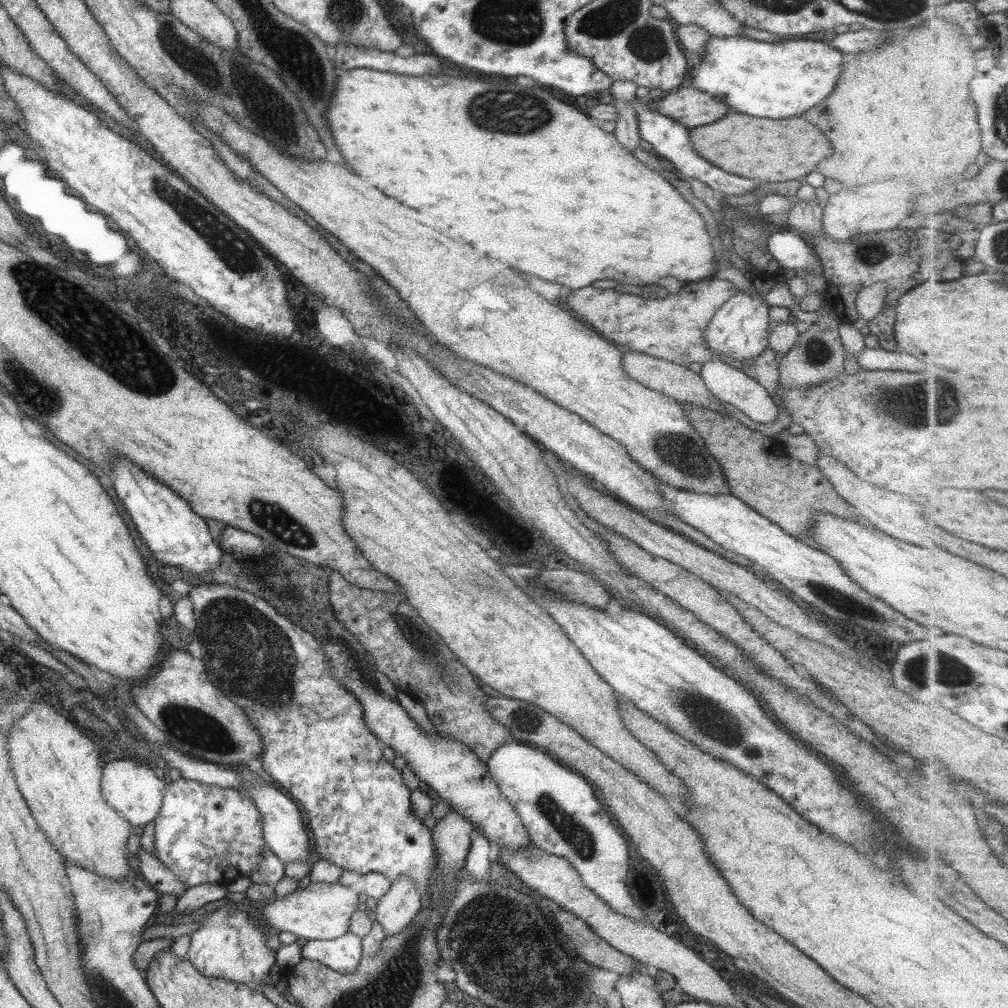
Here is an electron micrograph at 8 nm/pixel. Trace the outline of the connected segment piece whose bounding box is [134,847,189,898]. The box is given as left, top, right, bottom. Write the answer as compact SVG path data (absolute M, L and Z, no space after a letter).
M141 847L134 855L139 859L137 874L156 893L173 894L178 898L189 888L183 882L179 882L161 861L153 857L152 853Z

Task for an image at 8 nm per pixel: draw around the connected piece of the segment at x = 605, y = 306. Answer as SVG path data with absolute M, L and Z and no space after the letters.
M701 279L686 282L681 290L661 300L647 300L635 294L613 289L598 290L591 285L571 291L566 303L574 316L588 324L609 342L629 351L637 351L678 365L704 363L714 354L704 343L703 335L714 312L739 290L729 281Z

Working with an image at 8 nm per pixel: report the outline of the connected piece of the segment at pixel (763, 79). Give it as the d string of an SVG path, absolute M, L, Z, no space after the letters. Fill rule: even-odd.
M741 35L727 38L710 36L706 40L704 56L700 56L698 65L692 68L693 76L688 77L685 85L697 87L741 114L751 114L755 118L771 118L771 120L791 118L813 108L815 104L819 104L823 98L827 98L833 92L837 84L837 76L841 74L843 58L842 53L819 40L766 42Z

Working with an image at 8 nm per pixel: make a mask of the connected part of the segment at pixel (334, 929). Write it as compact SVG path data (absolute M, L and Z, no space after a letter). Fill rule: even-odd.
M309 882L305 888L297 888L291 894L287 894L281 900L274 899L262 904L261 918L263 924L273 931L290 932L296 938L305 940L331 940L344 935L348 931L347 921L357 906L357 894L349 887L341 887L337 884L325 884L325 882Z

